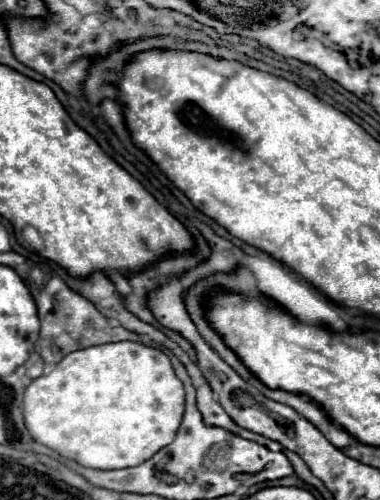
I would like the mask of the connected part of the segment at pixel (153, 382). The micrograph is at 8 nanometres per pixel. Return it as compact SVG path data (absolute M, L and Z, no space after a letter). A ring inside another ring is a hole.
M114 342L70 352L56 368L32 380L24 392L24 422L30 436L86 468L132 468L150 460L174 440L184 414L184 386L174 374L170 358L156 348L138 342Z

